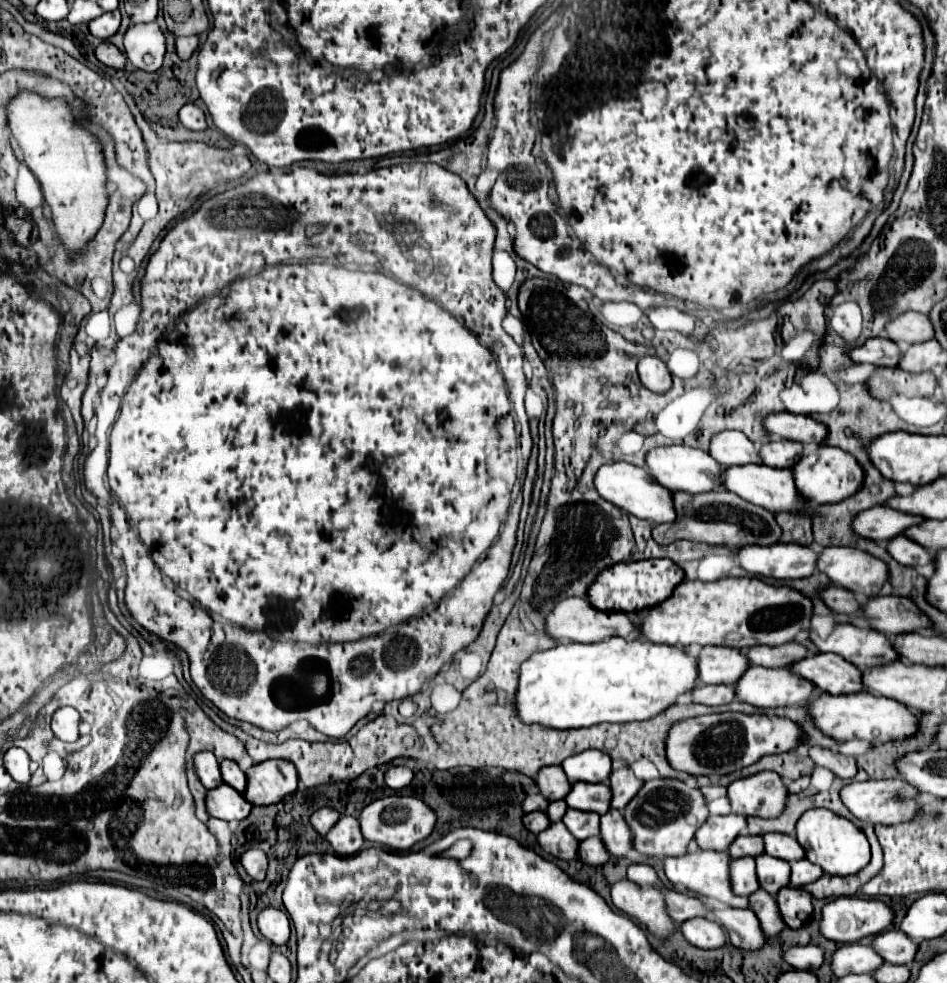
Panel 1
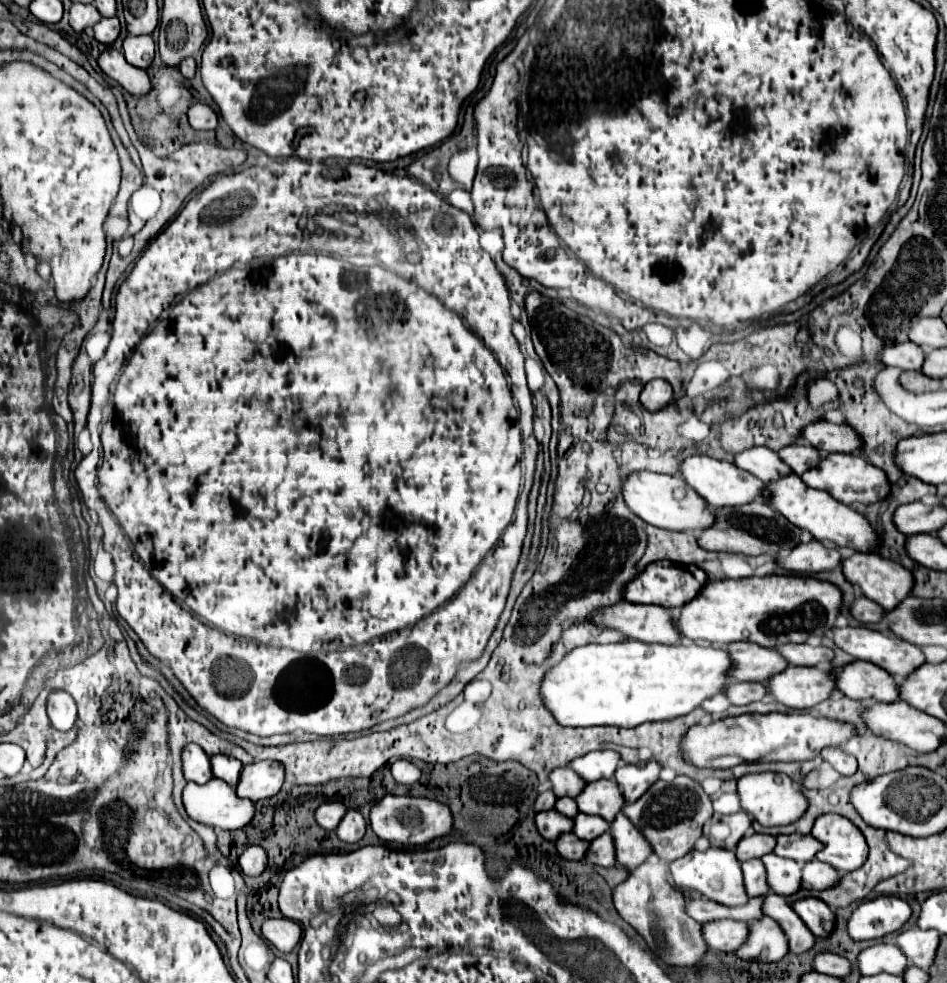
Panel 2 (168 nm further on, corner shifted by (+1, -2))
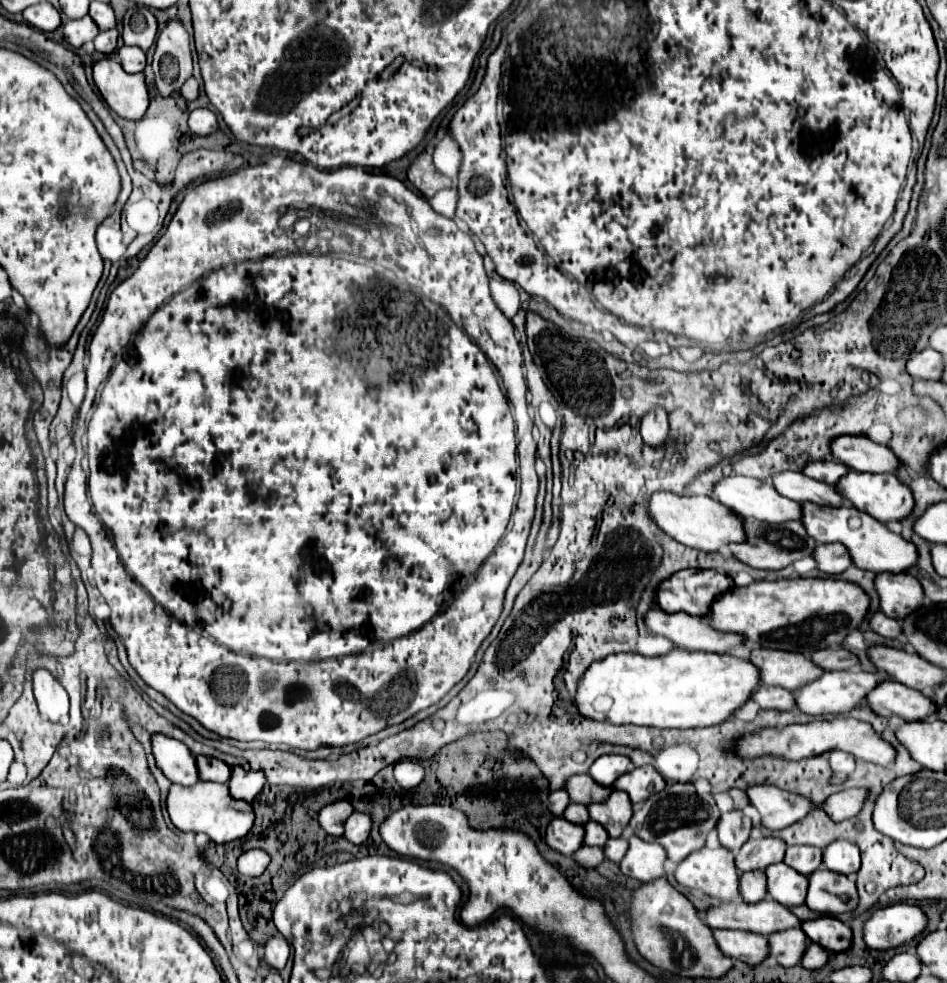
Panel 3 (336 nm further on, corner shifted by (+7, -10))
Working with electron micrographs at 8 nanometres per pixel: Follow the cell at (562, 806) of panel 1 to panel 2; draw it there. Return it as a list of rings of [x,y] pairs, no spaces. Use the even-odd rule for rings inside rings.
[[[562,797],[562,799],[558,799],[556,809],[558,809],[560,813],[564,813],[566,817],[576,817],[576,815],[578,815],[578,805],[576,805],[576,801],[574,801],[572,797]]]

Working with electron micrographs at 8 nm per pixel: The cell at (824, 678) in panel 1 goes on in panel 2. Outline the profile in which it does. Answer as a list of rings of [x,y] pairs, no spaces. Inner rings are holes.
[[[854,661],[842,671],[834,671],[838,677],[838,689],[858,701],[876,701],[876,703],[896,703],[898,701],[898,683],[882,667],[870,665],[866,661]]]

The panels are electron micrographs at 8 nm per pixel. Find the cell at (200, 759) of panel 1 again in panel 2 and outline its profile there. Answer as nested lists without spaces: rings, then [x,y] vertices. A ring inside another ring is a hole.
[[[194,743],[182,749],[182,773],[186,781],[194,781],[198,785],[204,785],[214,777],[210,771],[210,757]]]

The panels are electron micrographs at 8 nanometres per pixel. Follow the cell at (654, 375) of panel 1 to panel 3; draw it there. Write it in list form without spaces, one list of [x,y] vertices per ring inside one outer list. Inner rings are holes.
[[[664,409],[648,411],[640,421],[640,433],[648,445],[660,447],[668,437],[668,413]]]

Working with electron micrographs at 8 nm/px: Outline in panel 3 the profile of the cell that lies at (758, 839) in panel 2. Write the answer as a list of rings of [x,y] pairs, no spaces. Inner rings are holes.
[[[774,837],[764,839],[748,839],[740,851],[736,853],[736,867],[738,871],[754,871],[754,869],[766,869],[772,863],[780,863],[784,859],[784,841]]]

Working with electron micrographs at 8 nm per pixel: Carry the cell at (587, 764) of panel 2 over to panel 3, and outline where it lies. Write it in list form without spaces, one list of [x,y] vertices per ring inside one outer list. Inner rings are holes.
[[[604,755],[598,757],[592,767],[588,769],[588,775],[602,787],[610,787],[612,781],[616,777],[620,777],[620,773],[626,773],[630,769],[630,761],[626,757],[620,755]]]

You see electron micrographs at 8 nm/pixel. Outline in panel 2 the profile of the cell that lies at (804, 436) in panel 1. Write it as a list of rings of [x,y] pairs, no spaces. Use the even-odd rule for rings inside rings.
[[[818,421],[802,429],[804,441],[826,453],[860,453],[862,437],[850,429],[850,425],[832,425],[828,421]]]

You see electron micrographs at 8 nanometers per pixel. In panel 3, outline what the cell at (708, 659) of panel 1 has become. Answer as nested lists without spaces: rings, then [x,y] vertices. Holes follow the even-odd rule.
[[[752,649],[750,661],[760,673],[762,685],[784,687],[788,691],[800,689],[804,681],[812,681],[812,677],[820,677],[822,669],[812,665],[810,657],[802,653],[780,653],[774,649]]]

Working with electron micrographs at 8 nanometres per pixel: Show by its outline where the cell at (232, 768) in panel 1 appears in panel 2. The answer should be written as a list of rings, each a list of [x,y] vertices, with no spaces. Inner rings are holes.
[[[214,755],[210,757],[210,765],[212,765],[212,775],[226,781],[232,789],[238,783],[240,771],[242,771],[242,763],[230,755]]]

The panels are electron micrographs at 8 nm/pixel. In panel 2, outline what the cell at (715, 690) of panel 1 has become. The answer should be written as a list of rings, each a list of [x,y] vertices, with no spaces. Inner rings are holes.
[[[734,681],[726,689],[726,697],[730,697],[732,705],[746,705],[752,701],[762,701],[762,699],[768,699],[768,695],[770,693],[766,693],[766,685],[762,685],[762,683]]]

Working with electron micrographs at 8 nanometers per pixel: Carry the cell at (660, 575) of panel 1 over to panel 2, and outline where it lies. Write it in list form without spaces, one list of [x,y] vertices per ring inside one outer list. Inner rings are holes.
[[[656,561],[648,565],[644,573],[640,573],[634,581],[628,583],[624,597],[630,603],[654,603],[662,607],[682,607],[686,601],[692,601],[698,595],[698,589],[708,583],[706,571],[696,565],[674,565],[672,561]]]

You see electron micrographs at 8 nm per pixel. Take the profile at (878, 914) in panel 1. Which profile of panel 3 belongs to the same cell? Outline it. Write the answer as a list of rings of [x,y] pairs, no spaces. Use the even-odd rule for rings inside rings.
[[[888,905],[864,923],[864,943],[870,949],[894,949],[908,943],[926,927],[926,915],[914,905]]]

